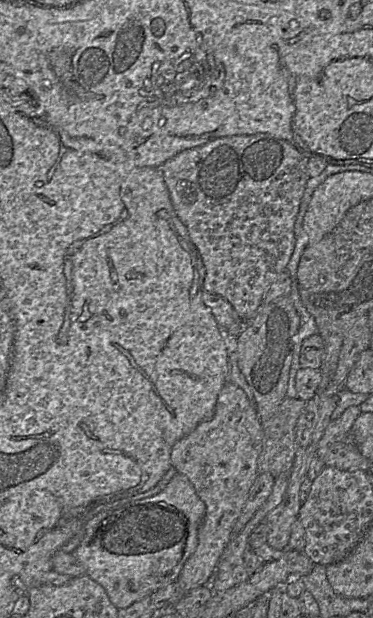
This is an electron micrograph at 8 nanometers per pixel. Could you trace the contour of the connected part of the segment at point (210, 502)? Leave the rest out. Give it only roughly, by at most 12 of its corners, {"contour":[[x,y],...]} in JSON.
{"contour":[[227,381],[172,447],[206,512],[175,583],[207,585],[258,476],[264,429]]}

